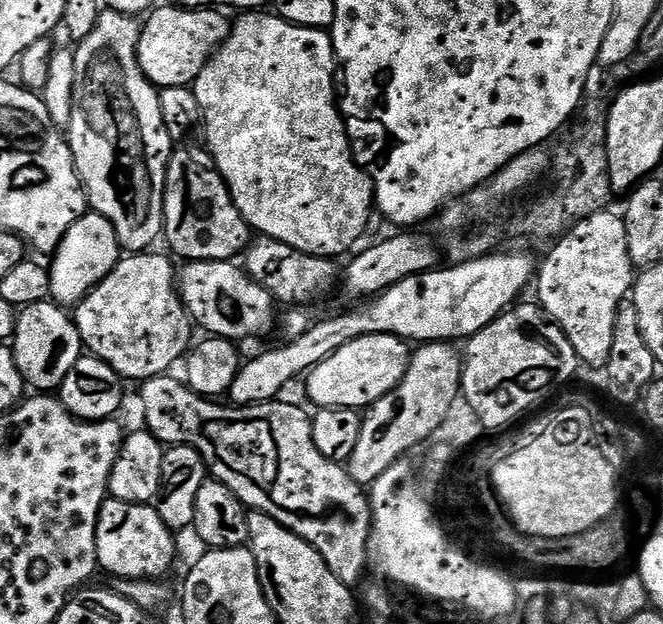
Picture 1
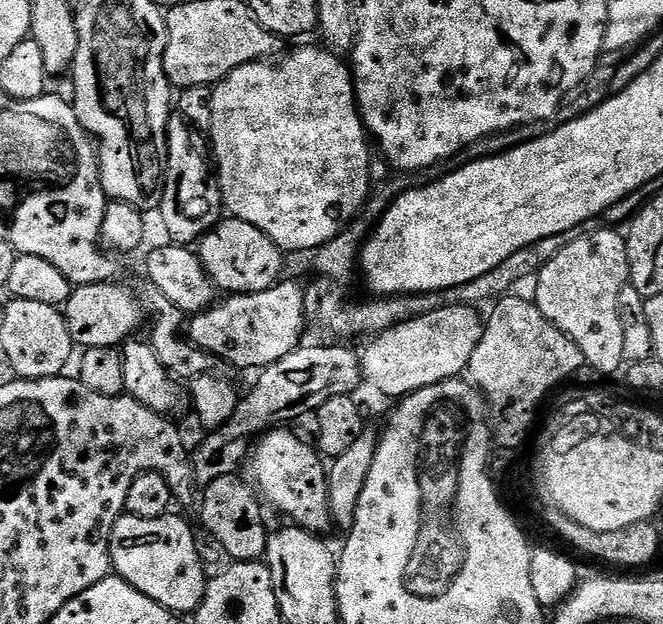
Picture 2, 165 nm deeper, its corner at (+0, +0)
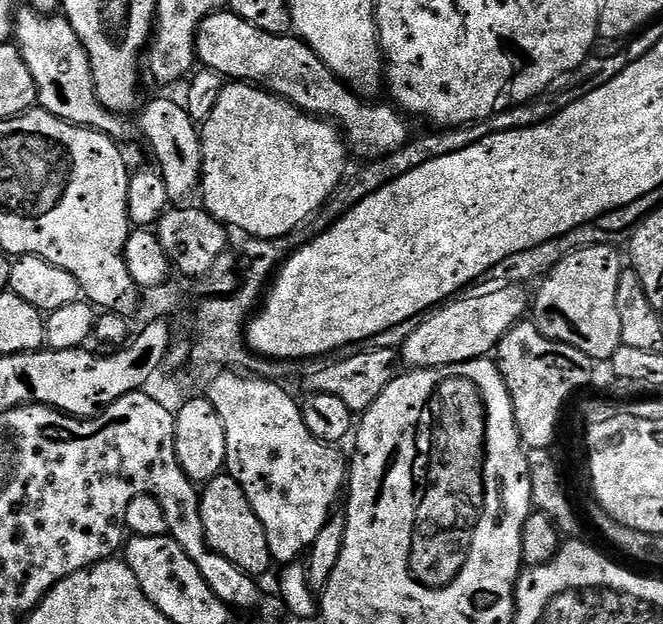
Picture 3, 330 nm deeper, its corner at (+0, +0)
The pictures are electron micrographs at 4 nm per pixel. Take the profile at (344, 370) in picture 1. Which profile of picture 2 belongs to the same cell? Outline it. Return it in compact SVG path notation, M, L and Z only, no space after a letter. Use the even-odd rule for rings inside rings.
M459 304L453 308L436 307L432 313L416 317L404 324L394 325L392 329L379 333L371 341L365 352L362 352L362 376L384 396L403 398L426 386L434 386L443 380L454 380L463 377L468 370L468 363L484 333L485 321L476 317L477 309Z

